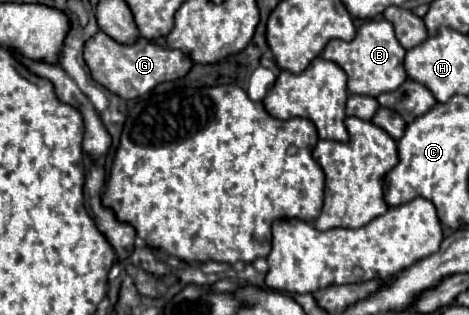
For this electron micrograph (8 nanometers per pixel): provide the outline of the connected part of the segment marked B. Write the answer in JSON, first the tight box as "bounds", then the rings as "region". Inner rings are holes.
{"bounds":[321,19,407,97],"region":[[[371,19],[359,27],[353,41],[339,41],[339,39],[329,41],[321,57],[337,63],[347,73],[349,77],[347,89],[351,93],[377,97],[381,93],[395,91],[407,79],[407,73],[403,67],[405,53],[407,51],[401,47],[401,43],[393,33],[393,25],[387,19]]]}

